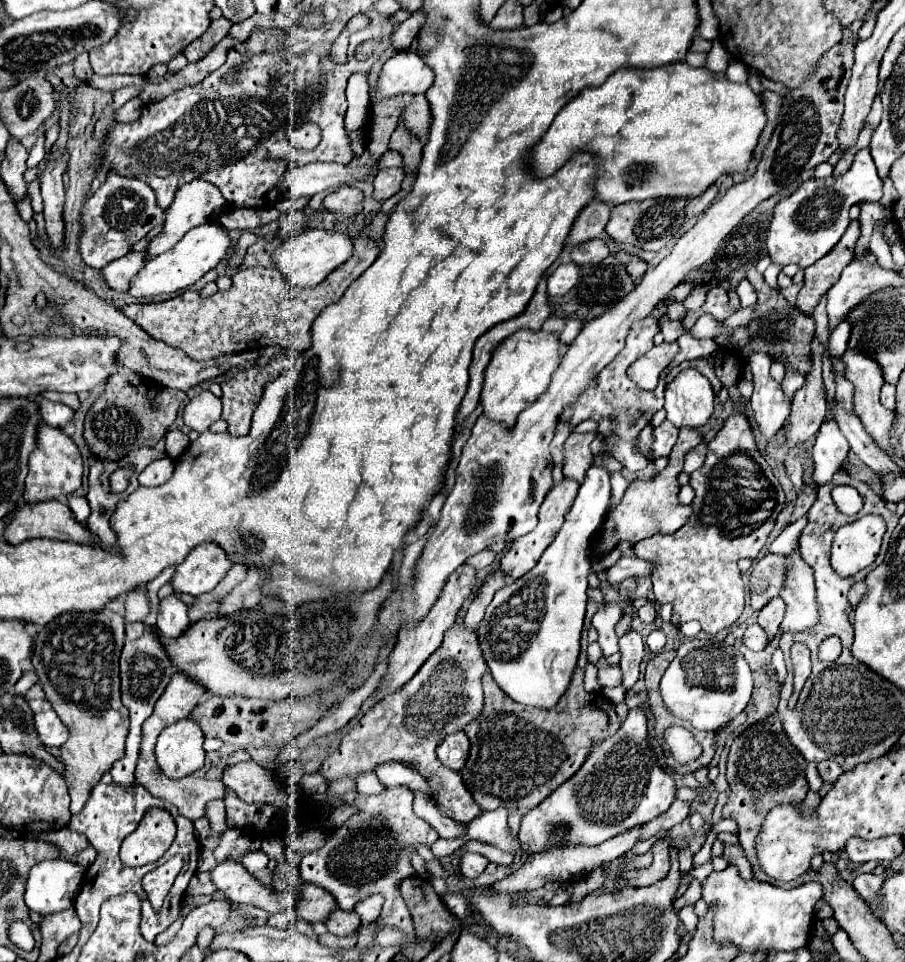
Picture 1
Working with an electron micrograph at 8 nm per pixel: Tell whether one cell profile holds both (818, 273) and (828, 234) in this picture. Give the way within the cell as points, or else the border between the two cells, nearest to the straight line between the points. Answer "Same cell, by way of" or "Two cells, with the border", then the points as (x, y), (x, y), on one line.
Two cells, with the border (804, 269), (815, 264), (823, 256), (826, 256), (837, 245), (837, 242), (841, 240), (852, 221)

